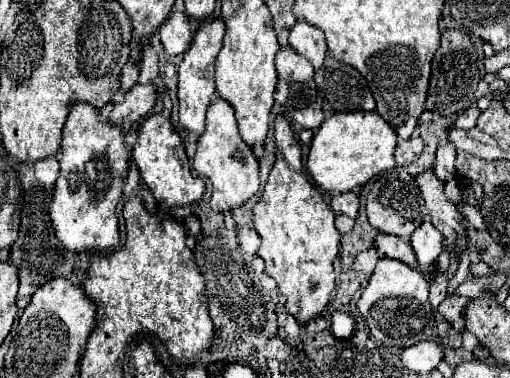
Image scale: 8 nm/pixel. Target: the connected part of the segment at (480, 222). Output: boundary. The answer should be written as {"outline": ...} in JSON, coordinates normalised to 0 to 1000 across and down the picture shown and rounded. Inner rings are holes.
{"outline":[[[902,540],[902,550],[906,550],[904,563],[914,574],[924,603],[931,608],[955,606],[955,593],[931,545]]]}

